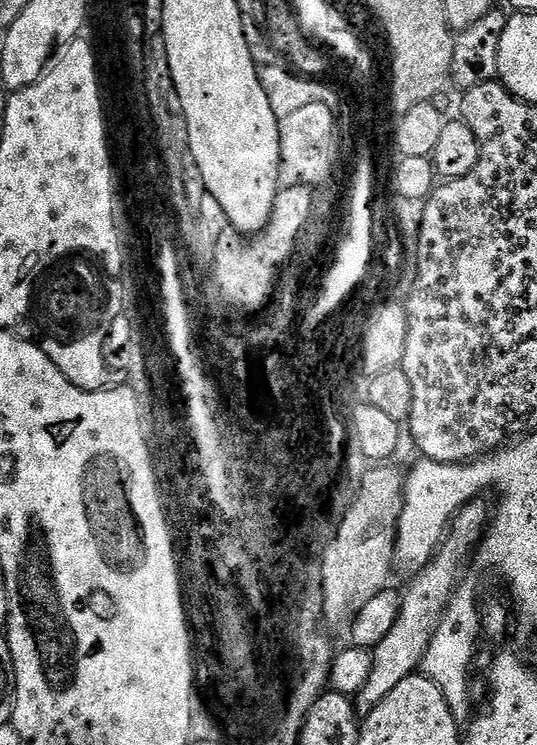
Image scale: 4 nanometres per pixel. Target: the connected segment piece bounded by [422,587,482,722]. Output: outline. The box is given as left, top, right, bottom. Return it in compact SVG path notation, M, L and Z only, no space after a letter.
M461 587L449 602L448 609L436 627L428 652L422 661L423 675L427 676L429 680L433 680L438 686L438 690L442 690L457 722L467 721L474 712L472 680L468 677L468 671L471 670L472 659L476 656L476 639L481 639L481 636L482 620L478 615L478 600L476 604L471 590Z

